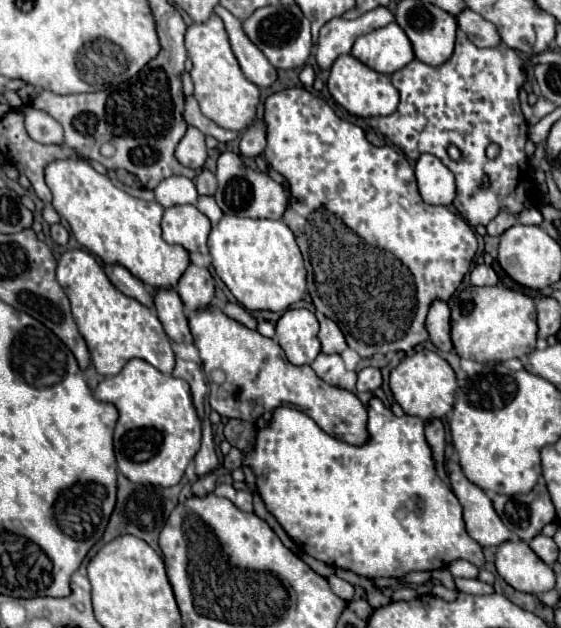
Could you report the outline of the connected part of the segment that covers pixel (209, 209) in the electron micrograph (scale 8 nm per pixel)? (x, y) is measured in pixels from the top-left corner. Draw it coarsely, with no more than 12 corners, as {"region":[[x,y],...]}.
{"region":[[199,195],[196,207],[217,225],[223,212],[212,196]]}

